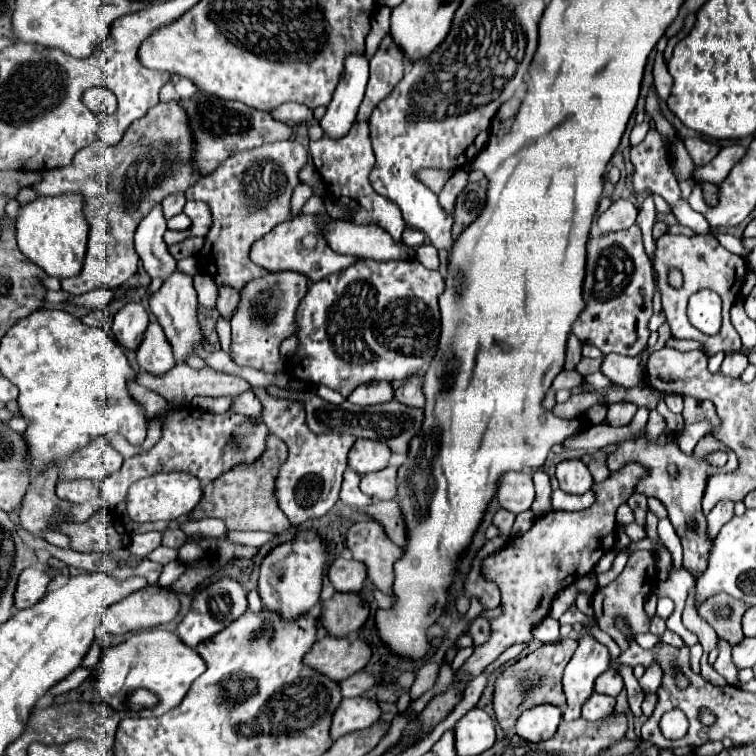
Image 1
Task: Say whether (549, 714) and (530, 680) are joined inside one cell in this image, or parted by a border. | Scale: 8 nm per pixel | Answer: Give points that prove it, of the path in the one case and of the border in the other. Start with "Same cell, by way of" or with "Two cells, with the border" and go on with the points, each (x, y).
Two cells, with the border (513, 731), (521, 713), (529, 709), (546, 704), (555, 705), (555, 707), (563, 709)

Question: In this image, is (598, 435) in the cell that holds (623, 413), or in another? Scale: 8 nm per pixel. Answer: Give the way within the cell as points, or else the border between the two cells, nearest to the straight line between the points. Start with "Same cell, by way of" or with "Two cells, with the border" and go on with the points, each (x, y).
Two cells, with the border (609, 425), (628, 426), (628, 424), (632, 422), (633, 417), (635, 416), (635, 413), (637, 412), (638, 408)

